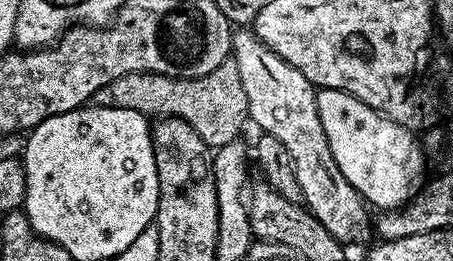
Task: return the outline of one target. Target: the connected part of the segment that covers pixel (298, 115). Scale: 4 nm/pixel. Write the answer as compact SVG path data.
M240 29L232 37L232 55L242 76L242 89L246 93L248 119L256 122L263 134L278 137L290 153L294 165L294 177L302 189L303 206L333 237L345 245L360 243L370 235L369 208L364 199L356 192L354 185L342 177L334 153L330 153L330 141L322 129L316 104L317 88L294 69L282 57L278 57L251 29Z

